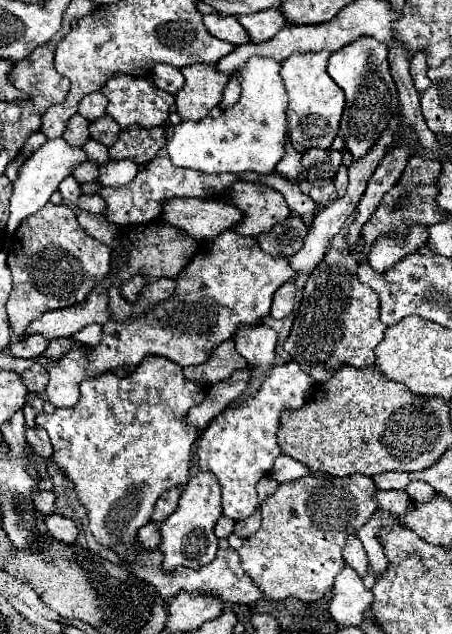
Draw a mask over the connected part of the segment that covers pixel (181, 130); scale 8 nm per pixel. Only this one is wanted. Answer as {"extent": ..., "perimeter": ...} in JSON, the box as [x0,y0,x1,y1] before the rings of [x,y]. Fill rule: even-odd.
{"extent":[167,58,287,174],"perimeter":[[[251,58],[241,70],[241,98],[235,106],[223,110],[219,118],[203,118],[197,122],[181,122],[175,126],[173,138],[167,142],[169,158],[175,166],[193,168],[207,174],[253,170],[269,174],[283,158],[287,136],[287,94],[279,76],[281,64],[273,58]]]}

